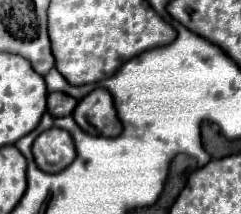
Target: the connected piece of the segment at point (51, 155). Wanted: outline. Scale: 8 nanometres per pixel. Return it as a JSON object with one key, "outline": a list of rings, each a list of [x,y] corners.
{"outline":[[[56,126],[42,132],[34,140],[32,154],[38,168],[44,172],[60,172],[76,158],[76,150],[70,134]]]}

